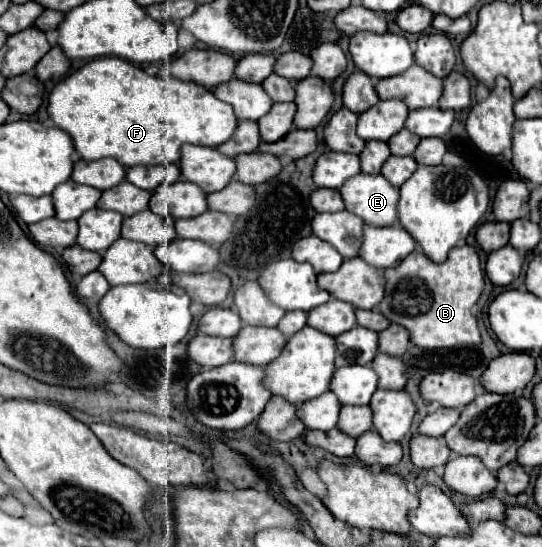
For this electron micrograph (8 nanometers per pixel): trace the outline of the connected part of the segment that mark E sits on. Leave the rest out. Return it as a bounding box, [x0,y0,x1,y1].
[340,173,398,227]

